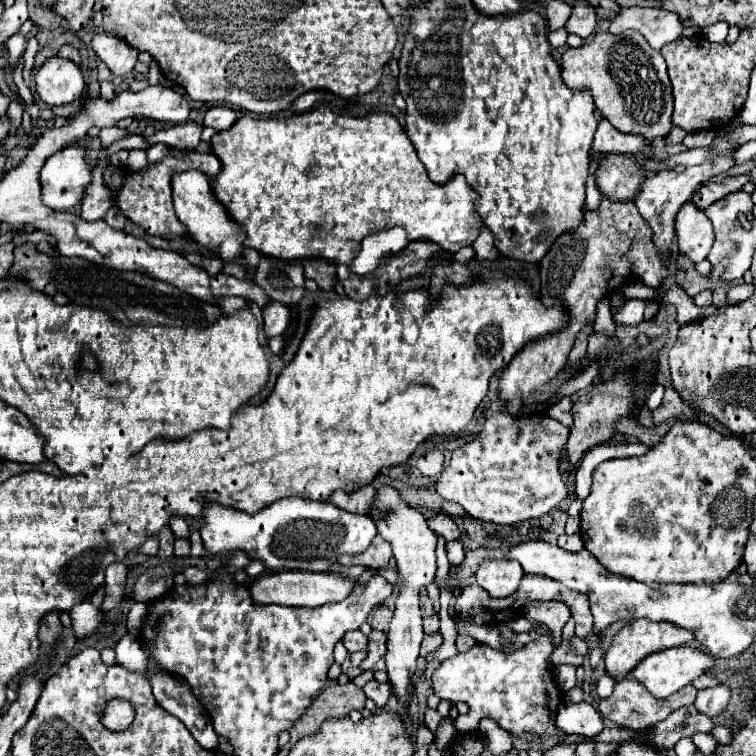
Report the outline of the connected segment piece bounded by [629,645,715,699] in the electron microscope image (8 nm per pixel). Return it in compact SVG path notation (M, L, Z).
M675 647L675 649L665 649L663 653L651 653L651 657L645 657L643 661L639 661L639 665L635 669L631 669L629 677L637 679L639 683L643 683L647 687L649 693L653 693L659 699L669 697L671 693L679 691L681 687L689 685L695 677L699 677L703 671L711 671L713 669L713 659L705 653L701 653L699 649L693 647Z

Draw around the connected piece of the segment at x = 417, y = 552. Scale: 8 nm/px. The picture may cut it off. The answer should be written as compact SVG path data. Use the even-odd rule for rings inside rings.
M391 485L377 487L375 501L369 509L369 517L373 517L373 521L379 529L379 535L391 543L393 557L397 561L397 573L399 573L401 587L399 587L399 597L395 603L393 619L391 619L389 633L387 633L387 675L389 675L389 683L393 685L393 691L399 695L399 699L407 699L407 687L415 673L421 642L425 637L419 606L419 591L435 579L435 547L437 547L439 535L427 525L425 517L417 509L409 507L401 499L401 493Z

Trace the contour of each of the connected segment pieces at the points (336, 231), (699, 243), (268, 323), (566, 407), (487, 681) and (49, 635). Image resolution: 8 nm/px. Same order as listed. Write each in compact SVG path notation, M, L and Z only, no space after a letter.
M311 109L311 111L299 113L299 115L267 117L267 119L253 119L253 117L245 115L239 121L235 121L235 125L231 125L231 129L215 133L211 151L223 163L223 171L211 183L217 199L227 207L229 215L235 221L243 223L245 233L247 233L245 245L255 247L261 255L267 255L267 257L277 257L277 259L287 259L287 261L297 261L297 259L303 259L303 257L321 257L321 259L331 259L333 263L337 261L337 263L349 265L351 259L353 259L353 253L357 251L363 237L367 237L371 233L391 229L391 227L397 227L397 225L407 231L409 241L419 241L419 239L421 241L433 241L439 247L443 247L447 253L457 253L461 247L473 245L473 241L479 235L479 229L483 227L483 221L473 207L473 203L477 199L477 193L467 185L465 177L455 175L453 181L449 181L445 185L433 183L427 177L427 169L425 169L425 165L421 165L421 161L415 153L415 147L411 145L411 139L407 137L407 131L401 127L397 117L391 115L391 113L367 113L365 117L351 117L351 115L323 111L323 109Z
M693 203L683 205L675 219L675 235L679 251L691 261L701 263L707 259L713 241L713 225L709 217Z
M269 301L265 307L263 307L263 319L265 319L265 335L271 339L271 337L277 337L285 331L287 323L289 323L289 309L283 305L283 303L277 303L277 301Z
M563 397L559 403L551 405L547 415L555 421L559 421L561 425L565 425L567 429L571 429L573 425L573 413L571 413L571 407L573 407L573 399L571 397Z
M551 631L539 633L525 647L511 653L477 643L467 653L451 657L435 669L435 695L453 703L465 701L469 705L469 713L455 719L459 731L477 731L479 721L489 717L501 729L523 741L565 737L565 733L559 733L559 729L555 729L555 713L559 711L559 701L563 697L549 663L555 649L557 647Z
M55 611L47 613L41 621L41 627L39 627L39 641L41 643L53 643L59 637L61 629L63 629L63 625L59 621L59 613L55 613Z

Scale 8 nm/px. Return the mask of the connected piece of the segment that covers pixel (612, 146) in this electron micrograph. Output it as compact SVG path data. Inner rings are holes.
M601 119L595 141L593 141L593 151L595 153L623 153L631 155L641 149L649 147L649 143L633 133L619 133L607 119Z

